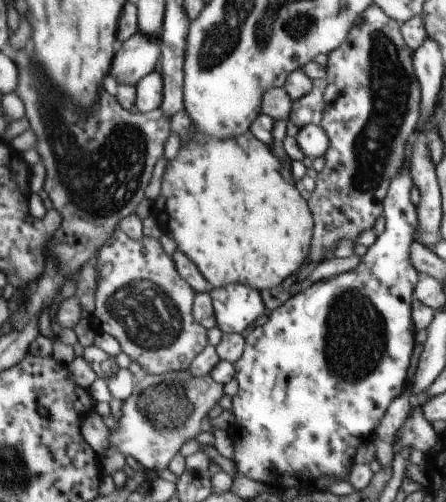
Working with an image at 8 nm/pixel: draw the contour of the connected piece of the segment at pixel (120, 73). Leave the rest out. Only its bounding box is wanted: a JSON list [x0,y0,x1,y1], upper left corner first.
[108,31,158,87]

